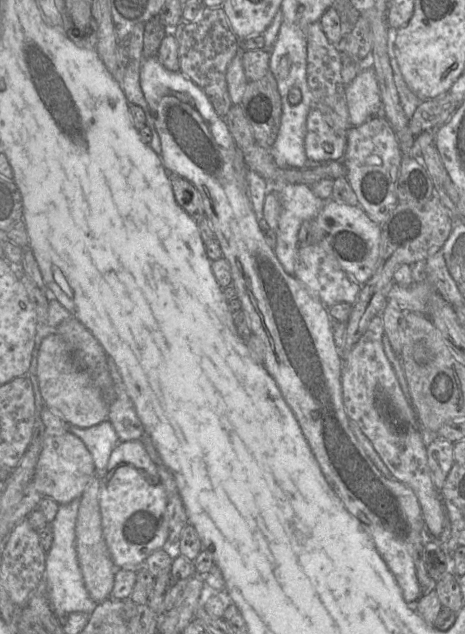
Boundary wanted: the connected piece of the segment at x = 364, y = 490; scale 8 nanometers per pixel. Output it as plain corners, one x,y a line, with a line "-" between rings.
156,56
145,58
141,65
140,70
140,86
144,93
145,99
148,103
148,108
150,114
155,124
155,128
159,134
162,151
161,159
169,174
177,174
188,181
190,181
199,191
204,205
205,216
208,218
214,234
219,241
223,257
228,261
231,268
232,285
236,289
236,297
241,302
242,310
246,313
249,321
249,327
251,332
257,336
264,345
264,366
269,373
269,375
276,382
285,402
292,410
302,433
314,455
316,461
319,464
321,472
323,473
327,483
333,490
333,492
340,498
343,502
347,511
353,515
362,525
364,530
370,535
376,550
379,555
387,565
389,571
395,578
398,584
404,601
409,605
414,605
418,599
423,595
421,587
418,582
416,575
415,565
412,557
412,548
414,542
418,537
423,537
424,531
424,520
421,512
421,507
419,505
418,499
414,491
406,484
397,481
395,479
386,478
373,464
370,458
367,456
362,446
354,436
353,432
349,427
349,418
345,412
343,398
342,398
342,384
341,384
341,373
342,373
342,355
334,342
333,329
329,325
329,313
327,307
321,302
319,297
307,288
303,283
301,283
295,276
289,275
285,272
282,264
277,259
274,249
272,249
266,242
265,237
260,230
258,221
255,217
255,213
251,206
251,200
249,198
249,192
247,189
247,179
236,171
234,167
235,152
237,145
228,129
227,123
224,118
221,118
216,113
213,105
211,104
209,98
204,93
204,91
197,86
191,79
184,76
181,72
172,72
164,68
164,66
159,62

